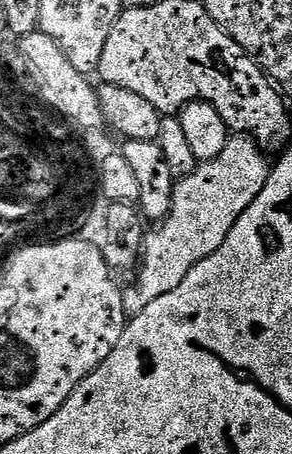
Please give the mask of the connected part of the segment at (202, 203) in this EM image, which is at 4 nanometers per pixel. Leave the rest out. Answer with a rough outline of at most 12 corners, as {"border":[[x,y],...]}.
{"border":[[250,137],[177,180],[127,308],[172,293],[224,245],[271,168]]}

